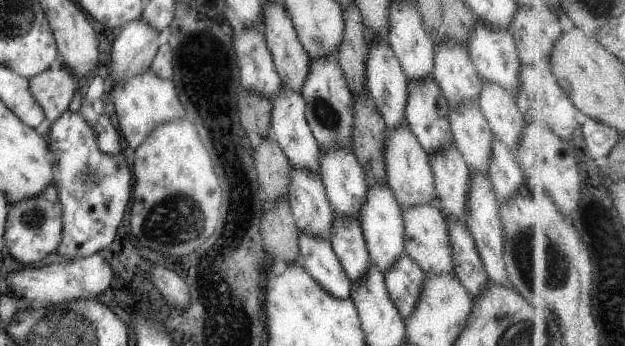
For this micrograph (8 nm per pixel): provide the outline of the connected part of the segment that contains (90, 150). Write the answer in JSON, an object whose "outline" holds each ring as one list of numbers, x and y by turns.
{"outline":[[65,110,49,127,48,152,51,161,51,185,56,188,62,207,63,232,56,251,69,260,84,258,108,248,132,190,130,156,124,151,105,154,99,150,91,126,79,112]]}

